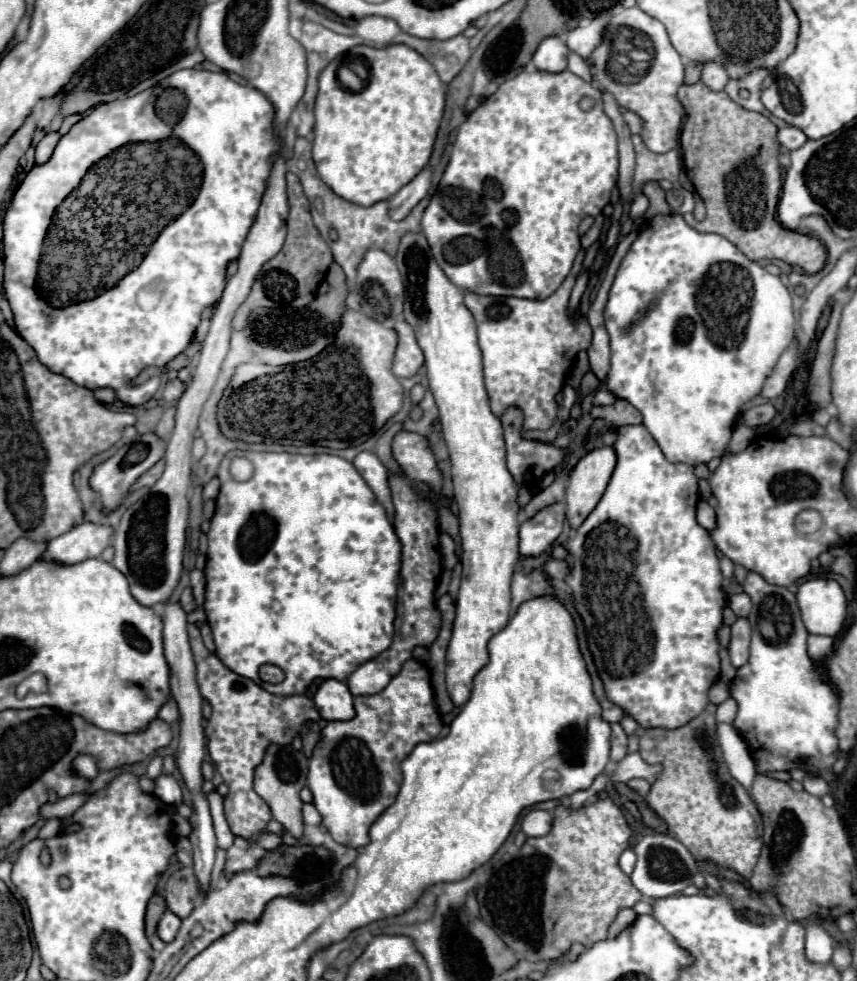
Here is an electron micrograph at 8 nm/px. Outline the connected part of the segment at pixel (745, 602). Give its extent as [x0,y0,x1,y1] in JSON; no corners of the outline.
[728,593,752,617]

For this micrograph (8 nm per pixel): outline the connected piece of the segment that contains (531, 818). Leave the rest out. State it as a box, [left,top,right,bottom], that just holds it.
[522,809,552,837]

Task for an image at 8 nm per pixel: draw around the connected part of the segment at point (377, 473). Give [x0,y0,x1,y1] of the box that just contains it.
[354,451,394,517]

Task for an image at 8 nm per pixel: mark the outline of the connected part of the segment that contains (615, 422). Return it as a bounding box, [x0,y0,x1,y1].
[592,399,642,429]

